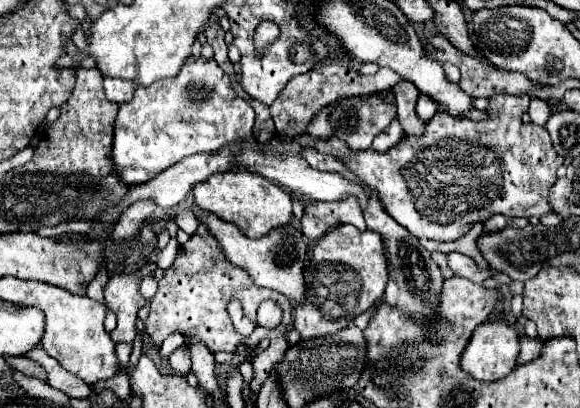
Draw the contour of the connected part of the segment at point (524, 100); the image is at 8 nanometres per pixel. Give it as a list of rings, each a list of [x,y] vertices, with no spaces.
[[[527,94],[491,96],[485,109],[489,118],[479,122],[437,112],[425,124],[423,136],[407,136],[399,142],[399,146],[391,148],[385,154],[377,154],[373,150],[351,152],[351,156],[343,158],[343,162],[357,178],[379,192],[385,210],[417,238],[453,242],[467,234],[473,224],[485,222],[495,214],[543,216],[553,210],[549,204],[549,190],[557,182],[557,168],[563,164],[563,158],[559,158],[559,154],[553,150],[551,138],[545,128],[521,122],[521,114],[527,112],[529,100],[531,96]]]

